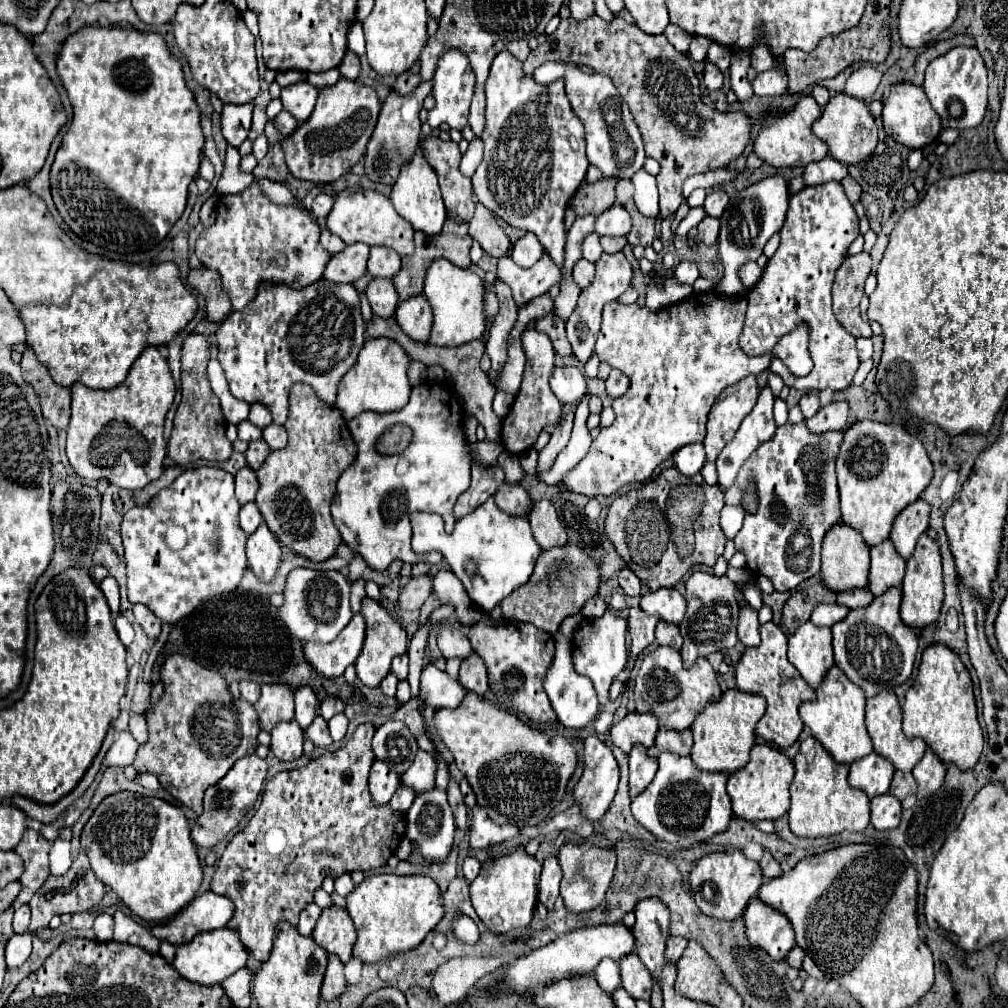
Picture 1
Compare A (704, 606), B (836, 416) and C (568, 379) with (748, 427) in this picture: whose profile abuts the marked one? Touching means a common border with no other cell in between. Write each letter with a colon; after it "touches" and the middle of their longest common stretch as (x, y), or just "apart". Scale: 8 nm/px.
A: apart
B: apart
C: apart

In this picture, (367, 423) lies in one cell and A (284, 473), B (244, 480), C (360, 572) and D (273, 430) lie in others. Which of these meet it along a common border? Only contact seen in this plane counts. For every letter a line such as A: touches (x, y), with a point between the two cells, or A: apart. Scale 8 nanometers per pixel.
A: touches (337, 481)
B: apart
C: touches (368, 564)
D: apart

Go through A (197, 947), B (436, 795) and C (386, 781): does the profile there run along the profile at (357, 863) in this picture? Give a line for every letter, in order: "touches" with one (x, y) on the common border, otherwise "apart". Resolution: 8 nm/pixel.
A: touches (239, 938)
B: touches (406, 824)
C: touches (369, 789)

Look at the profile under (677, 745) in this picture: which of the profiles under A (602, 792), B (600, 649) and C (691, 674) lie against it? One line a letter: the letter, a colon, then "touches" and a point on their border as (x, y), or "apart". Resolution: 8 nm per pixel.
A: apart
B: apart
C: touches (675, 729)

